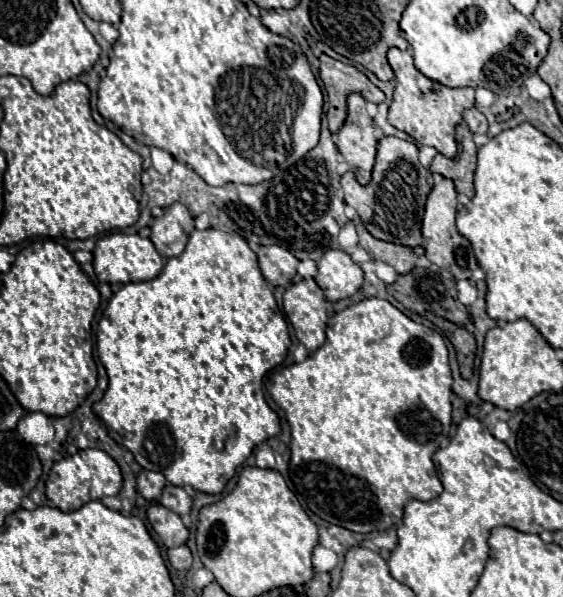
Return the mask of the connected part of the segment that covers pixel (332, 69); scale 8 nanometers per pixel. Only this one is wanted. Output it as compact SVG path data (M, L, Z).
M327 54L319 56L321 68L319 68L319 78L327 90L329 98L329 110L327 110L327 120L329 120L329 130L337 132L347 116L347 96L351 92L359 92L365 100L371 100L375 104L385 100L385 94L371 84L371 80L359 72L351 64L343 64L339 60L329 58Z

